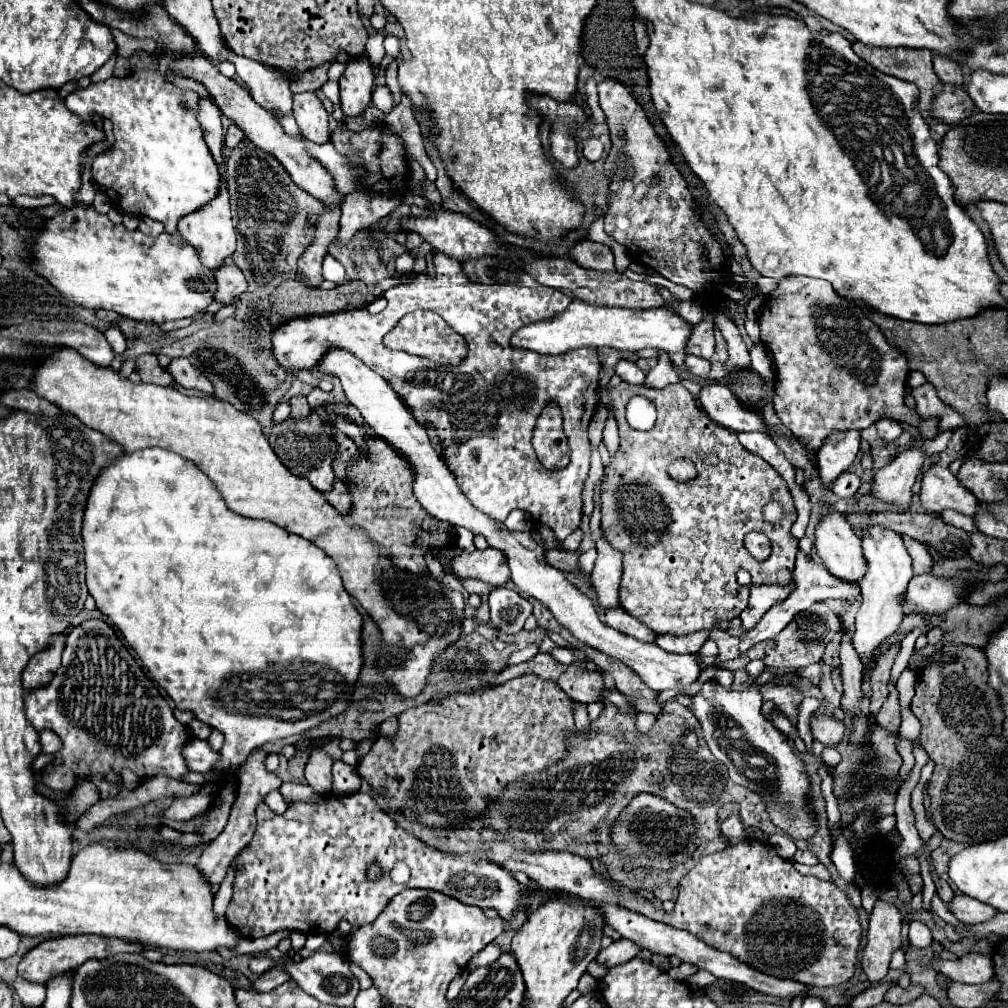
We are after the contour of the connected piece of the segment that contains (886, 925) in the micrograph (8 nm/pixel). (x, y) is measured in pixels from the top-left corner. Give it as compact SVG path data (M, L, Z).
M878 899L870 915L868 941L866 947L862 949L862 961L860 961L860 967L870 983L878 983L886 977L892 951L902 947L900 927L902 927L902 915L896 909L896 905Z

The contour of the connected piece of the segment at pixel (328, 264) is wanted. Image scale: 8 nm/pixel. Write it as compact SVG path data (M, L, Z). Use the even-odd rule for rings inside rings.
M332 255L324 257L324 265L322 265L322 275L326 281L332 281L336 285L346 281L346 269L340 261L336 261Z

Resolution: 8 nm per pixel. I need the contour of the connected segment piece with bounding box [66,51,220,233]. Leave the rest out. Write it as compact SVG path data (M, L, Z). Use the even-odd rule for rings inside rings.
M160 51L156 71L136 71L130 77L110 77L102 83L92 83L86 89L72 91L68 99L68 109L76 113L84 123L92 123L92 113L110 119L114 129L114 145L108 151L98 153L92 159L92 179L98 183L112 205L126 215L144 215L164 223L168 233L176 233L176 223L182 215L196 211L218 191L218 167L202 139L202 127L198 123L198 101L196 91L182 91L168 81L174 75L172 69L174 55ZM186 101L188 109L182 109L180 103Z

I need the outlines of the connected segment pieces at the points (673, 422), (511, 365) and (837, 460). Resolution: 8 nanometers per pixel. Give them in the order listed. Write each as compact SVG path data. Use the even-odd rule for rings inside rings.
M620 383L610 391L606 407L614 409L620 431L620 447L612 455L610 465L604 467L600 507L602 507L602 531L604 539L622 553L624 575L620 583L620 605L626 613L640 619L656 635L688 635L716 627L720 621L730 621L740 615L748 605L750 587L736 581L736 573L746 569L752 575L752 585L786 585L792 581L794 561L798 555L798 539L790 533L796 521L796 507L786 481L770 463L762 457L746 451L738 435L726 427L714 423L706 411L696 405L690 391L680 385L668 385L664 389L652 389L646 385ZM644 395L656 405L658 419L650 431L636 431L626 421L626 405L630 397ZM678 461L690 461L696 467L696 477L690 481L676 481L668 475L668 467ZM768 499L778 499L788 511L788 523L770 527L762 519L762 505ZM752 531L760 531L770 539L772 553L768 559L758 561L744 547L744 537Z
M442 253L432 255L436 265L436 277L430 279L426 273L420 273L410 279L410 283L402 283L398 287L388 289L388 307L378 313L370 315L366 307L350 309L342 313L332 315L320 315L320 317L306 317L306 319L292 319L282 323L280 327L272 329L270 341L272 341L272 355L276 363L284 369L298 371L298 369L312 369L318 359L326 353L330 347L342 347L350 353L354 353L362 363L370 365L378 375L382 375L390 387L398 393L398 397L404 401L404 405L412 411L414 419L420 421L420 425L434 423L438 429L438 437L444 443L444 453L450 471L460 479L462 493L470 499L470 503L480 509L482 513L490 515L492 519L504 519L512 509L522 509L532 515L534 523L548 525L558 541L566 539L576 527L580 525L580 513L582 513L582 499L580 491L584 485L584 479L590 469L590 439L588 426L598 405L598 373L600 373L600 359L596 353L596 347L582 347L578 351L566 351L562 355L538 355L536 351L514 347L512 335L522 329L524 325L552 319L554 315L566 311L570 305L570 297L558 289L550 287L518 287L518 285L480 285L466 279L464 269L460 267L460 261L450 259ZM416 309L428 309L440 315L454 331L460 333L468 341L468 359L456 367L442 367L428 361L418 361L418 357L402 359L400 351L392 351L382 347L382 337L390 329L396 327L396 323ZM480 397L486 399L490 407L480 407ZM548 401L556 401L560 405L563 426L568 443L570 443L570 465L562 471L548 471L538 461L534 447L532 447L532 429L536 423L536 417L540 415L542 407Z
M834 431L818 449L818 475L828 489L830 483L844 473L860 451L858 431Z

